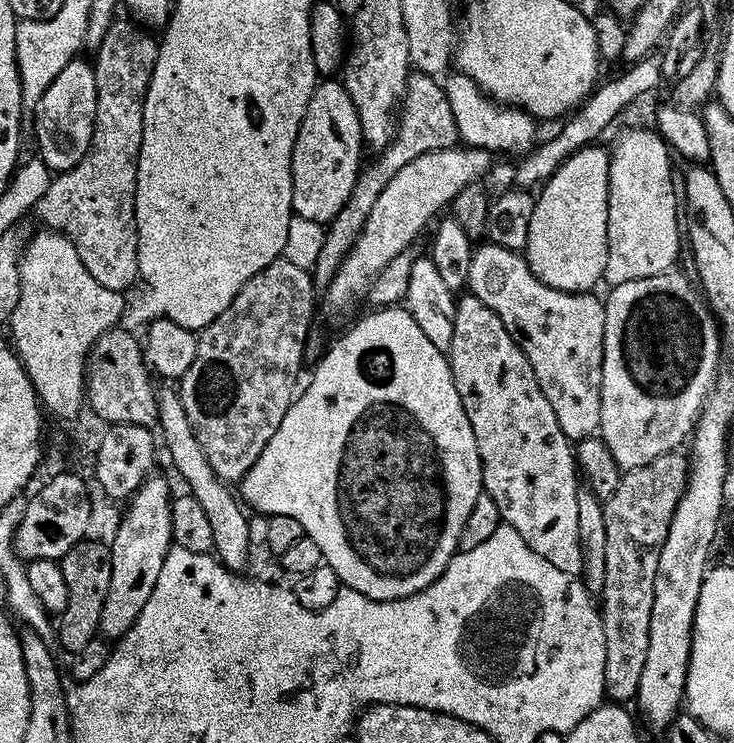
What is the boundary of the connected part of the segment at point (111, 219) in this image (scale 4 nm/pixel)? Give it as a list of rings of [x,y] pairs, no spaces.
[[[128,18],[117,19],[116,23],[110,26],[110,34],[106,34],[106,42],[102,42],[98,55],[94,60],[96,69],[96,81],[98,82],[98,114],[96,115],[96,129],[94,130],[94,138],[90,150],[86,154],[86,158],[82,158],[82,162],[78,162],[78,166],[74,170],[70,170],[66,174],[60,174],[53,179],[49,188],[43,189],[40,205],[37,206],[36,212],[40,215],[40,220],[45,229],[51,230],[53,233],[62,235],[68,239],[78,250],[78,254],[82,258],[82,262],[86,266],[86,270],[90,270],[90,274],[102,286],[106,286],[106,290],[114,290],[115,292],[127,293],[127,288],[132,288],[141,279],[140,259],[138,258],[138,226],[136,225],[136,195],[138,194],[138,162],[140,161],[140,151],[142,150],[142,138],[144,137],[144,111],[146,110],[146,98],[150,90],[150,82],[154,78],[154,66],[156,59],[160,53],[157,41],[151,40],[149,33],[145,31],[141,25],[133,22]]]

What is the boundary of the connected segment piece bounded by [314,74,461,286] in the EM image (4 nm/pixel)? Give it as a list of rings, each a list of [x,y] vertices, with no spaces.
[[[413,74],[408,78],[408,93],[398,112],[398,127],[392,145],[379,153],[380,161],[373,168],[365,167],[356,183],[350,202],[339,212],[327,229],[322,246],[322,255],[318,258],[314,269],[314,279],[317,285],[327,286],[332,283],[336,272],[348,256],[348,251],[358,242],[366,222],[370,218],[370,210],[374,210],[374,202],[382,198],[382,190],[394,182],[398,170],[410,166],[422,154],[441,152],[447,148],[455,148],[461,143],[458,126],[455,124],[454,113],[447,100],[447,94],[441,81],[434,76]]]

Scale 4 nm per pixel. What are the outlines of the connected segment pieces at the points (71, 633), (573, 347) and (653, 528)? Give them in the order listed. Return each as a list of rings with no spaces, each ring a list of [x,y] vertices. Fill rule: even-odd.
[[[89,538],[83,544],[74,546],[70,554],[60,564],[62,574],[66,574],[66,586],[70,589],[70,606],[58,620],[58,640],[69,654],[86,650],[90,642],[100,636],[102,606],[106,606],[106,594],[110,594],[112,577],[112,550],[107,543],[99,544],[95,538]]]
[[[488,242],[485,243],[485,248],[482,246],[476,248],[476,253],[474,254],[474,263],[470,265],[470,282],[468,283],[468,288],[470,289],[471,295],[478,297],[480,301],[486,306],[490,306],[490,310],[494,310],[494,314],[498,314],[498,318],[502,318],[502,322],[506,326],[506,330],[514,338],[514,342],[522,350],[522,354],[526,354],[526,358],[530,362],[530,366],[534,370],[534,378],[538,378],[538,386],[542,386],[542,394],[546,394],[546,402],[550,402],[550,406],[554,406],[554,414],[558,418],[558,426],[562,426],[562,434],[566,434],[566,438],[570,442],[579,442],[581,440],[588,440],[591,436],[597,435],[600,430],[600,423],[602,422],[602,386],[603,386],[603,362],[604,362],[604,339],[606,338],[606,308],[605,301],[603,299],[596,297],[596,294],[577,294],[574,292],[563,292],[562,290],[554,290],[550,286],[546,286],[541,282],[541,280],[532,273],[532,267],[528,265],[527,259],[521,253],[511,252],[506,250],[502,246]]]
[[[671,452],[650,466],[620,477],[618,491],[604,505],[606,514],[606,586],[602,597],[606,646],[607,699],[628,706],[639,697],[646,654],[650,654],[650,618],[654,618],[654,578],[670,534],[670,522],[688,490],[690,460]]]

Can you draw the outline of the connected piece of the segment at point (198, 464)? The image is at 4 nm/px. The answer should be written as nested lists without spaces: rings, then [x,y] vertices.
[[[172,386],[164,387],[168,388],[159,389],[158,392],[160,402],[158,428],[159,431],[164,431],[164,436],[168,439],[168,456],[172,459],[177,474],[188,483],[187,491],[202,505],[202,510],[206,510],[210,527],[214,530],[215,555],[220,563],[231,572],[243,573],[248,559],[252,556],[252,528],[248,525],[247,514],[244,513],[245,505],[241,503],[238,496],[236,501],[235,494],[228,489],[231,487],[221,480],[218,474],[214,474],[214,466],[210,466],[210,458],[202,454],[202,446],[198,446],[179,391]]]

